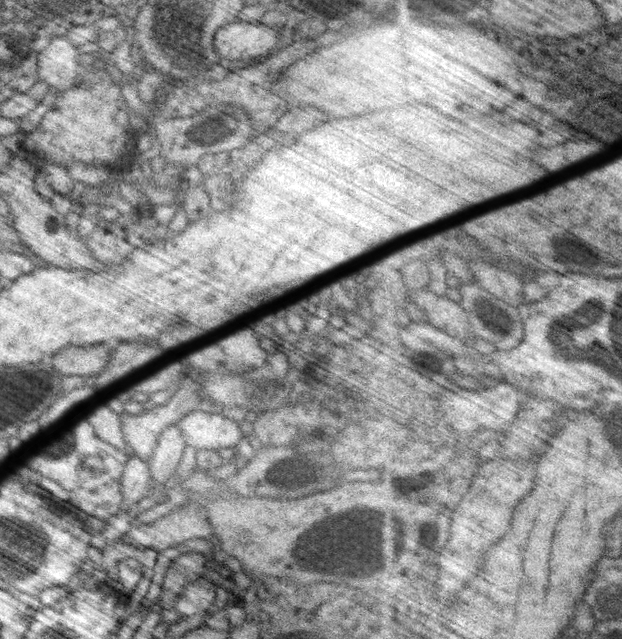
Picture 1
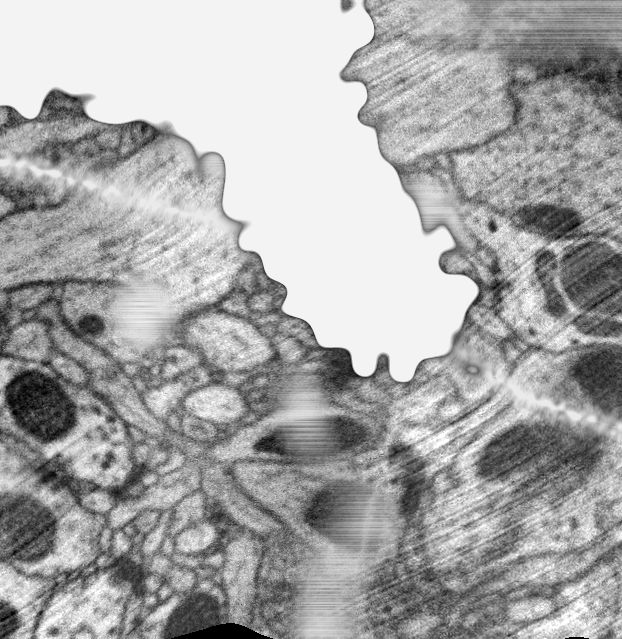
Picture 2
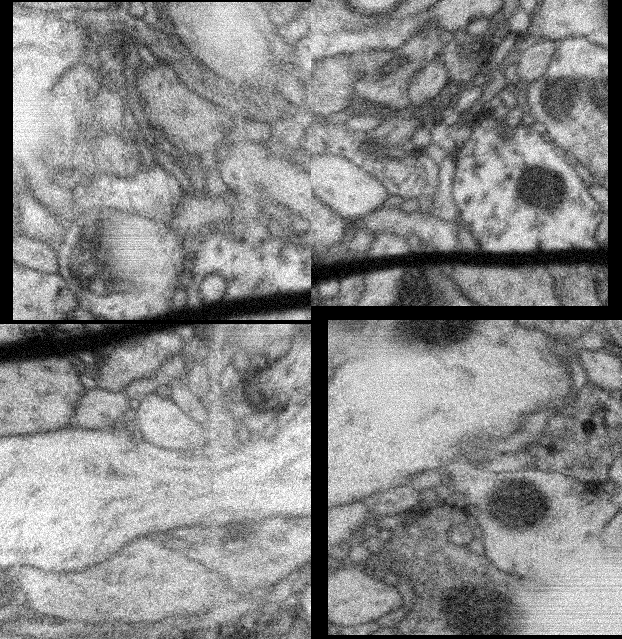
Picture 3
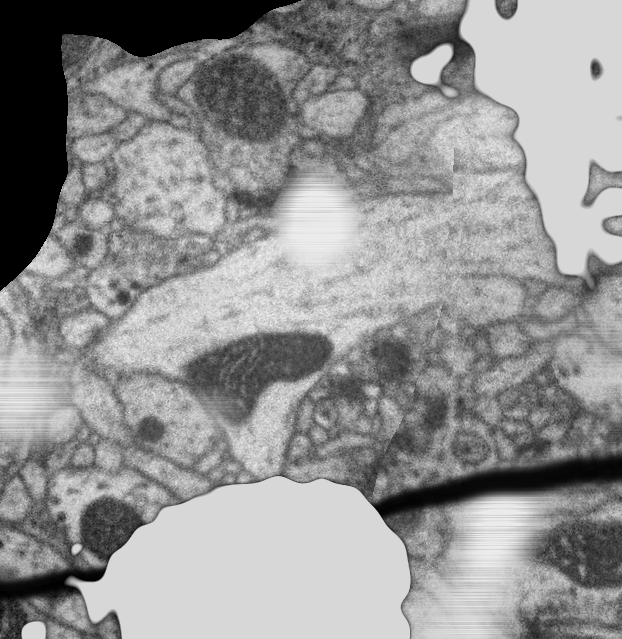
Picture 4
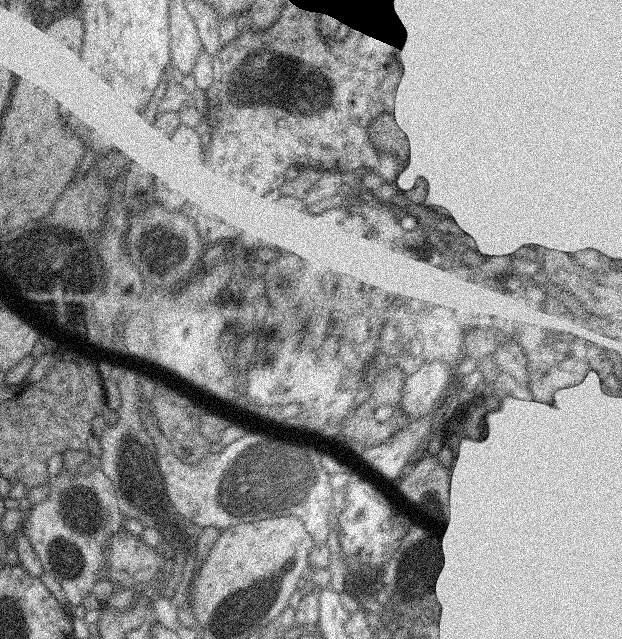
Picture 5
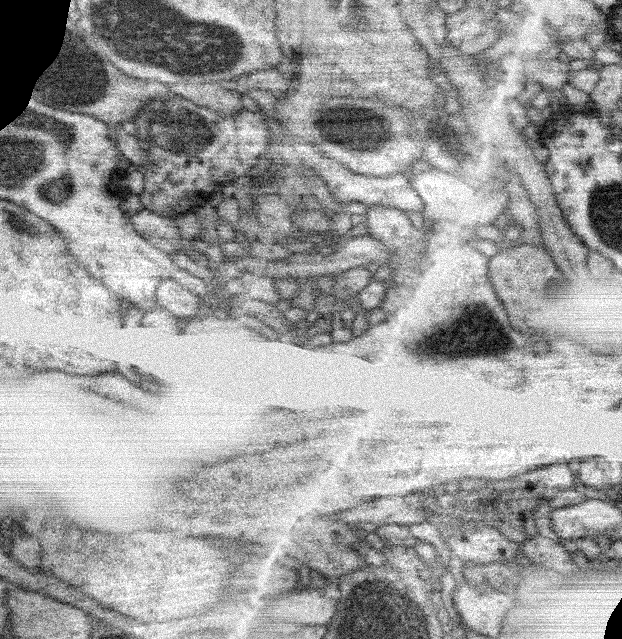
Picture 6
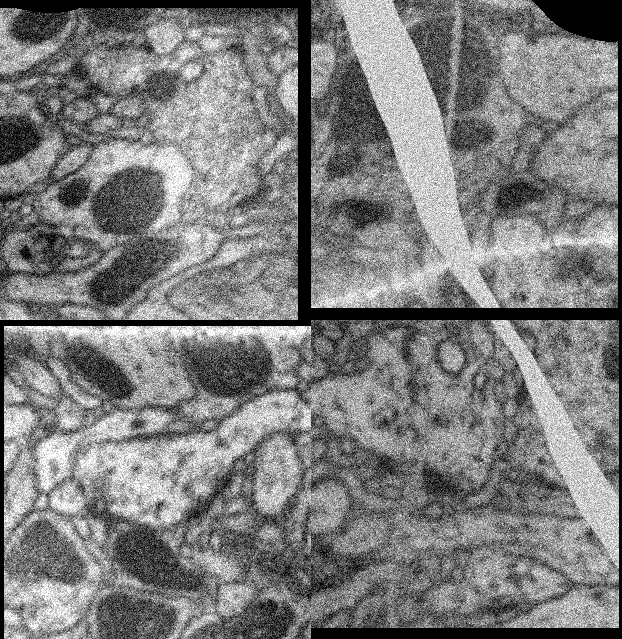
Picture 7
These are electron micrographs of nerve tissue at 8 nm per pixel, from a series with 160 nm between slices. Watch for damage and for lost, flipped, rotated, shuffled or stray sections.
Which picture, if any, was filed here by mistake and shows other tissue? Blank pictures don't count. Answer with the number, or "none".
none

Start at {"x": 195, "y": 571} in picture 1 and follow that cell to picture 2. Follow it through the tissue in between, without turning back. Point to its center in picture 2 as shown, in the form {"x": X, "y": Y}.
{"x": 189, "y": 511}

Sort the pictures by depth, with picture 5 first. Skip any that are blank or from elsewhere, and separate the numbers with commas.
5, 7, 3, 4, 6, 2, 1

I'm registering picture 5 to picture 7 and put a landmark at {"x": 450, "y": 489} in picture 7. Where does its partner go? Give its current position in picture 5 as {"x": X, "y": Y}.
{"x": 433, "y": 253}

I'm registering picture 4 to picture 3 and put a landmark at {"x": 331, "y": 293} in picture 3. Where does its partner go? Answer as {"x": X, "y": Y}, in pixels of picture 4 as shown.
{"x": 323, "y": 405}

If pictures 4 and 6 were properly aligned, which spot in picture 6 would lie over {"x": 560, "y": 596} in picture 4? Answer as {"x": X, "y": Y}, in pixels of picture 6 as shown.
{"x": 201, "y": 0}

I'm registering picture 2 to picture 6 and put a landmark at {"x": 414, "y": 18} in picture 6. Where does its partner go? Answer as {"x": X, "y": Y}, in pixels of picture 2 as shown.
{"x": 299, "y": 542}

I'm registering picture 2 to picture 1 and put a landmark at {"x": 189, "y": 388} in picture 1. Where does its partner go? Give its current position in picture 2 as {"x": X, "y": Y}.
{"x": 175, "y": 367}

